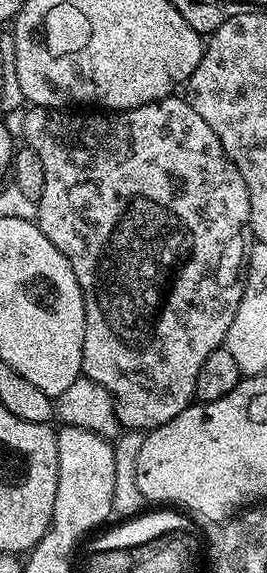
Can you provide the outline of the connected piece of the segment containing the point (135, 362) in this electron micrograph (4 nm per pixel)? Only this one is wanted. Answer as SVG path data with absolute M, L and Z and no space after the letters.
M171 94L162 100L129 108L123 112L94 110L91 111L94 112L91 116L81 116L78 113L81 111L78 110L63 110L60 108L30 106L27 109L27 112L22 116L22 136L26 139L23 141L25 147L36 150L36 154L40 154L40 162L44 166L44 194L40 194L40 198L36 202L36 208L38 208L36 223L38 229L48 238L48 242L52 242L52 246L56 246L56 250L60 250L60 254L64 254L64 258L68 258L68 262L76 274L76 282L80 282L80 290L84 298L86 321L84 322L84 346L82 347L82 376L100 386L104 386L104 390L110 392L110 397L114 399L114 414L118 417L118 423L123 429L142 428L141 430L149 430L164 426L164 422L172 422L172 418L176 418L176 414L180 414L180 410L184 410L192 403L194 391L196 390L196 374L200 374L200 365L204 362L204 358L208 358L208 354L212 354L212 350L225 345L226 335L232 326L232 318L236 318L236 310L240 306L240 298L244 287L244 265L248 260L248 243L246 244L246 236L248 240L248 233L250 232L250 195L248 194L248 186L244 182L240 170L236 170L236 166L228 158L224 146L220 146L220 138L216 138L216 134L212 134L212 126L208 126L208 122L204 122L204 118L200 118L200 114L196 114L196 110L192 110L190 101L181 95Z

